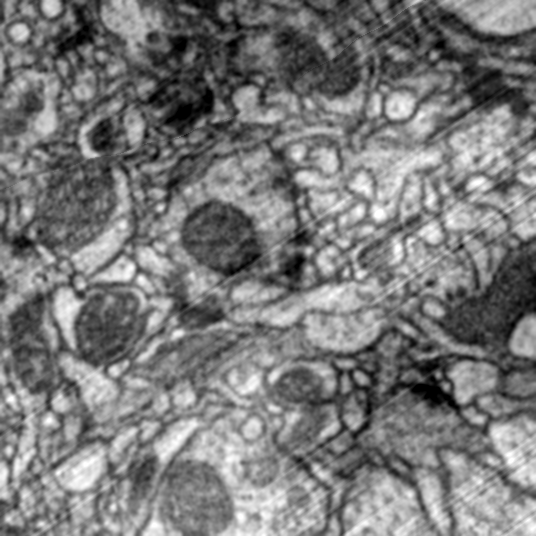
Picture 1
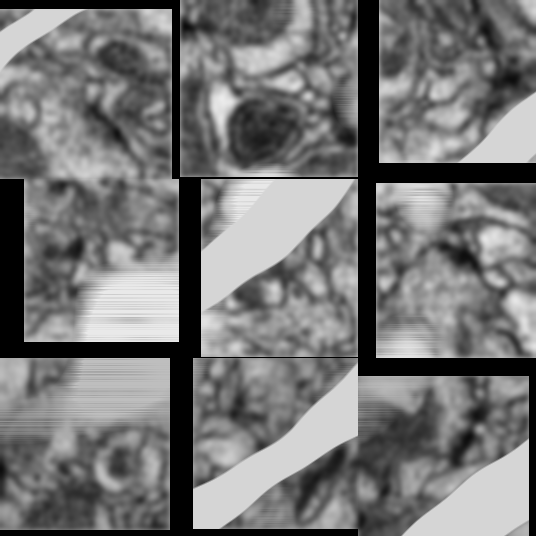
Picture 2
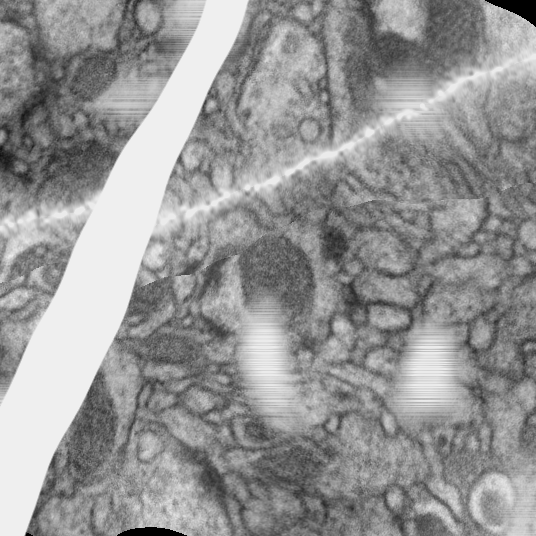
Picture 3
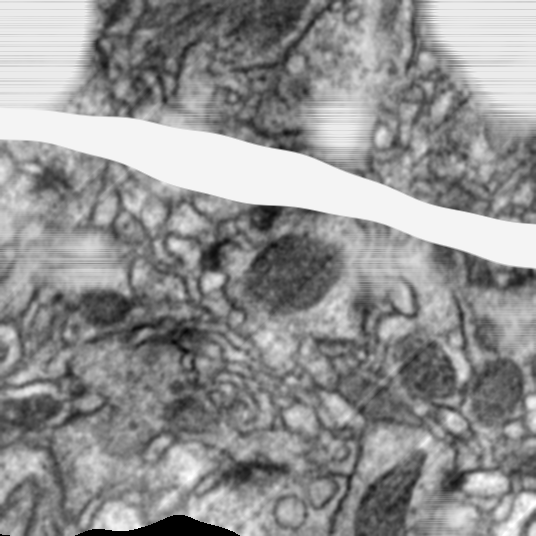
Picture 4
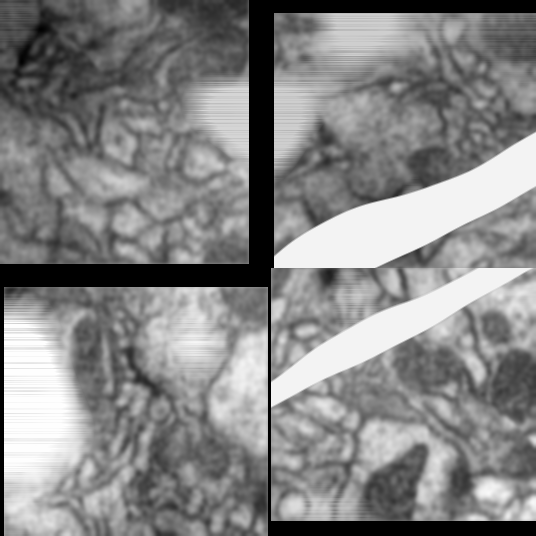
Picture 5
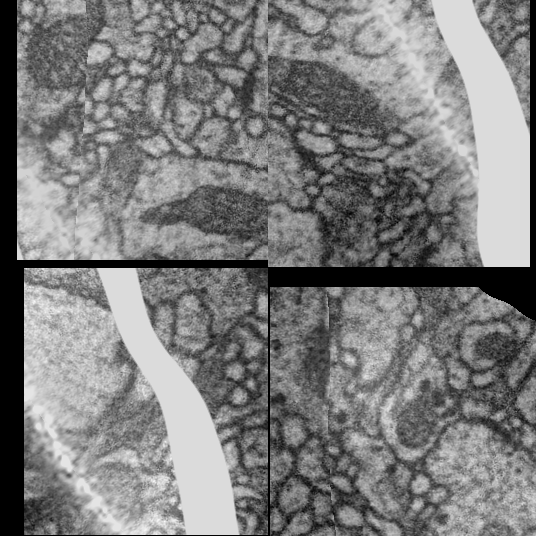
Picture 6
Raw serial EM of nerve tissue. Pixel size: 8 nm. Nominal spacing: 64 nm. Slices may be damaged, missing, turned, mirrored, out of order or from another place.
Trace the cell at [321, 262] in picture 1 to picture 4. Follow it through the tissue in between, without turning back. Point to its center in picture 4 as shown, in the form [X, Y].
[215, 302]

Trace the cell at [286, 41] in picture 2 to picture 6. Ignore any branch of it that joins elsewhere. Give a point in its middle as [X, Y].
[25, 216]

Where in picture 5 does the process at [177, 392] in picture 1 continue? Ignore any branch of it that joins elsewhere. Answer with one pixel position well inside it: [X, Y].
[323, 452]

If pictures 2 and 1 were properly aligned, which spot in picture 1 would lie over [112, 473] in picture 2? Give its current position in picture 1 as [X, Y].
[97, 147]

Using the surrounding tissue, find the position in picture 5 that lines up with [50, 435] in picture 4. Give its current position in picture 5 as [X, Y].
[302, 183]

